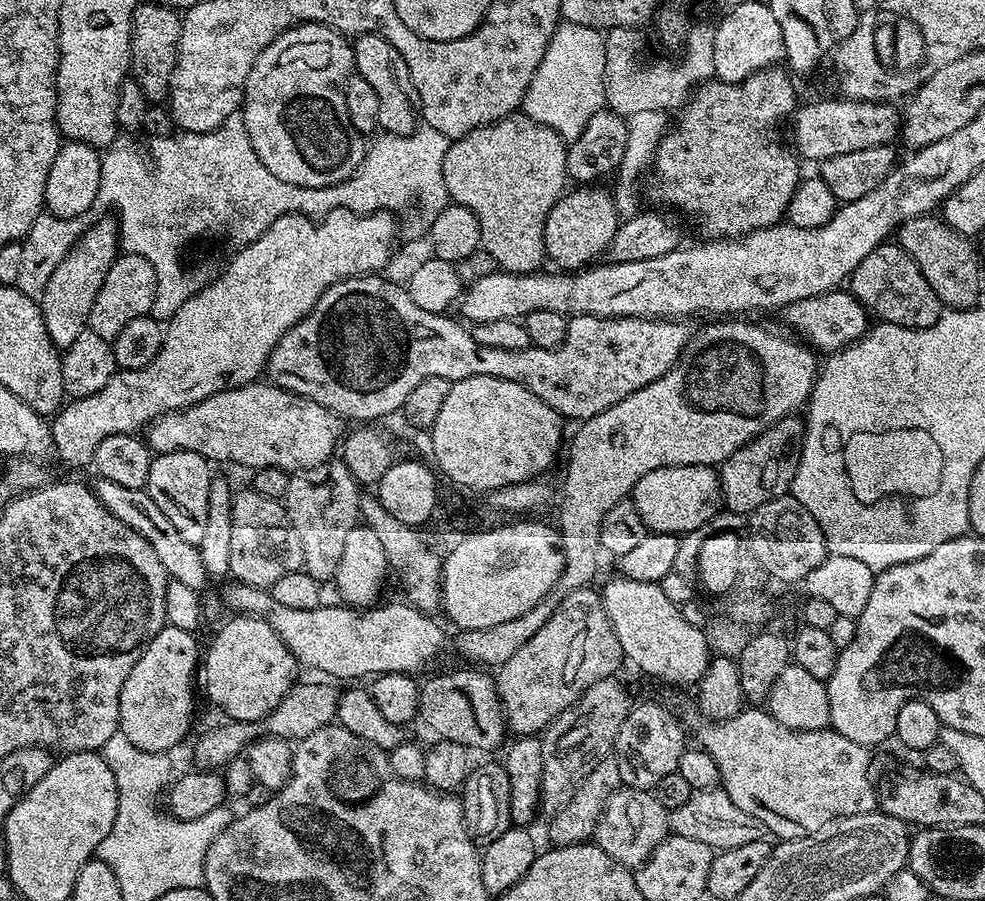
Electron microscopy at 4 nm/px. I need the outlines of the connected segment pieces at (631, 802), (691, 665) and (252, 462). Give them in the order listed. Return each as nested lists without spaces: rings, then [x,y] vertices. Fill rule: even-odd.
[[[622,786],[609,798],[600,812],[594,843],[606,850],[610,858],[622,862],[628,868],[641,868],[650,858],[650,854],[654,854],[656,847],[670,835],[668,814],[669,809],[664,808],[651,791]]]
[[[619,574],[613,575],[613,577],[613,580],[606,581],[604,588],[602,587],[602,591],[600,592],[600,601],[604,603],[606,618],[610,618],[610,626],[614,630],[614,634],[622,646],[625,657],[627,657],[629,661],[632,659],[646,675],[653,676],[654,679],[661,680],[664,684],[689,684],[689,686],[699,684],[700,679],[706,674],[710,659],[710,649],[707,644],[707,639],[704,637],[704,628],[695,628],[694,626],[690,626],[690,622],[686,622],[686,618],[682,618],[678,605],[674,602],[670,602],[670,598],[666,598],[666,594],[662,594],[659,584],[651,584],[650,582],[634,582],[630,578],[626,578]]]
[[[253,382],[222,390],[194,406],[183,408],[181,412],[167,412],[165,416],[159,416],[146,429],[146,443],[156,454],[190,450],[202,454],[209,462],[229,460],[232,464],[241,464],[247,470],[281,468],[291,474],[301,472],[304,468],[327,464],[333,459],[335,452],[332,451],[335,448],[337,451],[342,440],[340,424],[342,425],[341,417],[318,402],[287,392],[271,382]]]

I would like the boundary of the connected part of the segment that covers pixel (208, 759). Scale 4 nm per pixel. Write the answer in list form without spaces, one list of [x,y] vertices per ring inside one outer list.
[[[324,683],[328,684],[293,684],[286,698],[282,698],[282,702],[278,702],[278,706],[274,706],[272,713],[264,720],[228,720],[217,728],[202,733],[196,744],[196,760],[200,763],[197,765],[225,766],[239,757],[249,744],[265,736],[277,736],[295,742],[306,738],[306,734],[314,734],[314,730],[333,723],[336,720],[336,707],[340,705],[340,692],[335,683]]]

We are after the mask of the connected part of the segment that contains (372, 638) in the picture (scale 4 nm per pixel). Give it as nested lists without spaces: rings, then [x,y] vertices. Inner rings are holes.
[[[232,582],[229,585],[224,592],[224,600],[233,608],[231,610],[233,613],[260,617],[275,630],[278,638],[282,638],[282,642],[296,659],[297,665],[304,667],[305,664],[316,672],[325,672],[328,675],[325,677],[336,682],[341,682],[340,680],[356,682],[359,681],[356,680],[359,676],[375,678],[383,672],[416,674],[419,673],[419,668],[426,667],[444,648],[444,632],[432,621],[433,617],[419,612],[407,602],[381,603],[379,606],[360,611],[351,606],[339,606],[340,608],[318,606],[314,610],[290,610],[290,606],[282,606],[282,602],[274,602],[271,591],[267,588],[255,588],[239,582]]]

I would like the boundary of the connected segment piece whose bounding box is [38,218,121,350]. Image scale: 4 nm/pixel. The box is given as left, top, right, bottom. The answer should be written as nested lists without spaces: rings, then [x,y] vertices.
[[[112,218],[96,220],[85,227],[76,245],[58,262],[54,274],[50,274],[50,282],[46,282],[38,303],[46,322],[46,334],[50,334],[50,342],[57,350],[69,348],[74,338],[88,328],[90,306],[94,306],[94,298],[98,298],[98,290],[102,290],[102,282],[106,282],[106,274],[120,251],[119,223]]]

